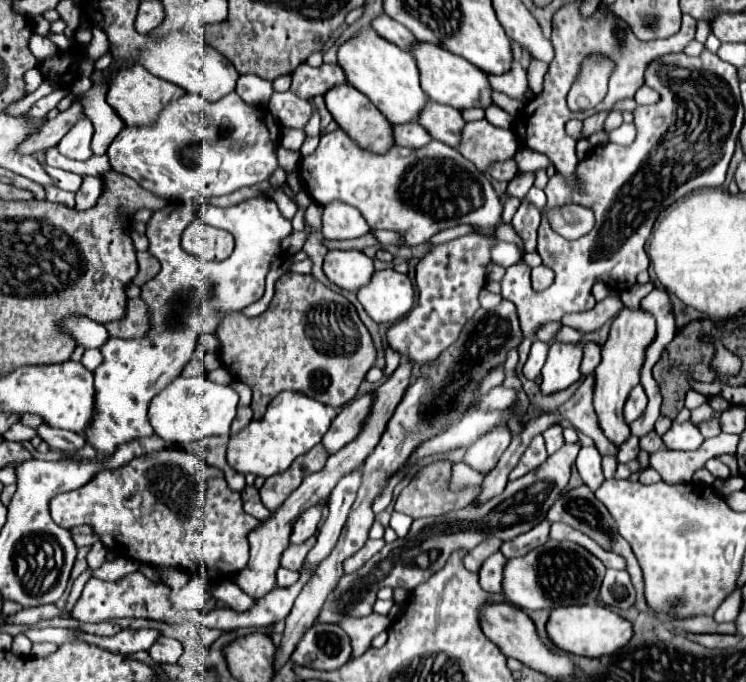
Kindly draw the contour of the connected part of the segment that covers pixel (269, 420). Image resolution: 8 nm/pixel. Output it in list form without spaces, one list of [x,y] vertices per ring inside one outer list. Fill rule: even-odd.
[[[282,391],[270,401],[262,419],[252,419],[242,431],[230,435],[228,441],[228,465],[242,473],[242,475],[256,475],[256,477],[272,477],[280,471],[286,471],[290,463],[318,445],[332,423],[332,415],[326,405],[316,399],[310,399],[302,393]]]

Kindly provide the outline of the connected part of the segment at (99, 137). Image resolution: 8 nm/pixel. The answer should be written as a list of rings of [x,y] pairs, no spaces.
[[[92,85],[86,93],[74,95],[74,103],[84,103],[82,109],[94,123],[94,137],[92,137],[92,153],[106,155],[108,143],[112,143],[114,135],[124,129],[122,119],[112,111],[106,103],[106,85]]]

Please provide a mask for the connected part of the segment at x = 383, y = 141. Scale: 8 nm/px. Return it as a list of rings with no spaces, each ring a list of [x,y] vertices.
[[[340,83],[338,87],[332,87],[326,95],[326,107],[332,113],[334,121],[362,147],[368,149],[372,153],[386,153],[392,145],[392,123],[370,103],[370,99],[366,95],[362,95],[358,89],[354,89],[348,83]]]

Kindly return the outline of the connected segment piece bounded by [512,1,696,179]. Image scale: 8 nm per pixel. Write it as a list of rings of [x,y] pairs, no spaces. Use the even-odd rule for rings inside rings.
[[[580,1],[564,5],[554,15],[554,25],[552,25],[552,43],[554,43],[554,53],[556,53],[554,63],[550,63],[550,69],[544,77],[542,93],[524,105],[524,109],[516,115],[516,121],[512,127],[514,135],[518,135],[520,145],[552,157],[556,171],[568,179],[572,179],[578,159],[576,159],[576,151],[574,151],[576,141],[570,135],[566,135],[564,125],[570,119],[586,119],[598,111],[610,111],[616,101],[626,99],[626,97],[634,97],[634,93],[644,85],[646,65],[660,55],[680,53],[694,39],[694,33],[696,33],[696,21],[690,15],[684,15],[682,29],[676,35],[672,35],[668,39],[658,39],[658,41],[640,41],[640,39],[636,39],[636,35],[630,31],[630,27],[626,23],[622,23],[614,15],[604,13],[606,7],[600,7],[590,19],[582,19],[578,13],[578,7],[580,7]],[[590,53],[602,53],[602,55],[614,59],[616,69],[610,77],[610,89],[608,89],[608,95],[604,97],[604,101],[600,105],[596,105],[594,109],[574,113],[566,105],[566,95],[570,91],[570,85],[572,85],[576,73],[578,73],[582,59]]]

